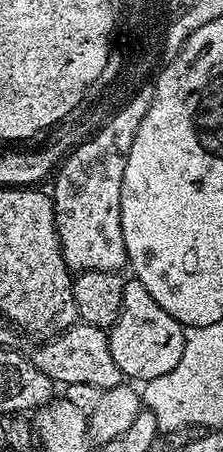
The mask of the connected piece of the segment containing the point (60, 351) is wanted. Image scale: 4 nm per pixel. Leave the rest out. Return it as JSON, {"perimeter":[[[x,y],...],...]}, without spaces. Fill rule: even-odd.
{"perimeter":[[[79,321],[68,331],[62,331],[61,334],[40,343],[43,344],[31,353],[32,361],[55,385],[81,383],[106,389],[124,382],[123,370],[113,359],[111,341],[104,328]]]}

